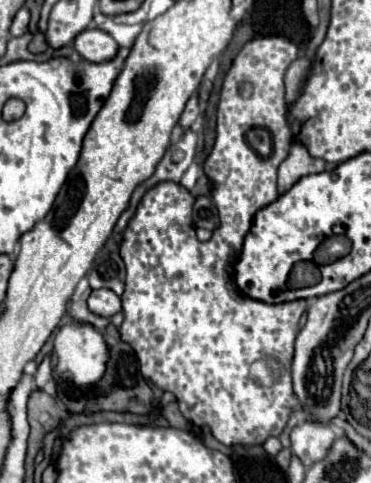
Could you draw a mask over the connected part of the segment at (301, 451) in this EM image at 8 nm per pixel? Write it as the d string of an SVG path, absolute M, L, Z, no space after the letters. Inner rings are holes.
M301 423L291 431L291 451L301 459L305 467L327 457L335 443L335 433L329 425Z

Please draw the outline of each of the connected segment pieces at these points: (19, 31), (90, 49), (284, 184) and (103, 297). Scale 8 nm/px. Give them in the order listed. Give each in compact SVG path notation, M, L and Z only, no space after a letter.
M21 7L13 19L13 25L11 25L11 35L13 37L21 37L29 31L29 9L27 7Z
M85 29L73 39L73 49L85 59L93 63L109 61L117 55L119 45L115 39L101 29Z
M293 143L289 157L279 165L279 193L289 191L303 175L321 171L325 171L325 161L311 157L301 143Z
M97 289L91 291L89 309L101 317L111 317L121 311L121 299L109 289Z

